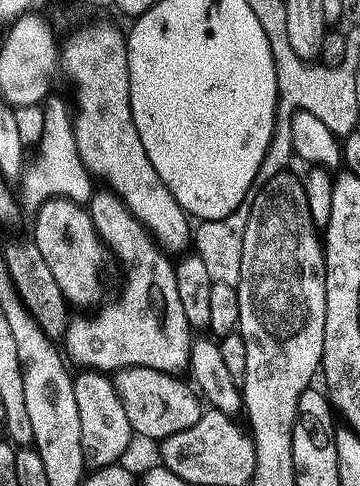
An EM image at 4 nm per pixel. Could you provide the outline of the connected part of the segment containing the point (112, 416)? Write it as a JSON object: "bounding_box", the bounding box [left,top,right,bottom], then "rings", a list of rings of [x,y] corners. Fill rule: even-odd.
{"bounding_box":[74,370,136,469],"rings":[[[83,370],[75,378],[74,388],[76,405],[80,405],[80,433],[87,464],[94,469],[121,464],[136,436],[132,421],[128,421],[128,413],[124,413],[124,401],[120,401],[114,390],[114,379],[100,371]]]}

